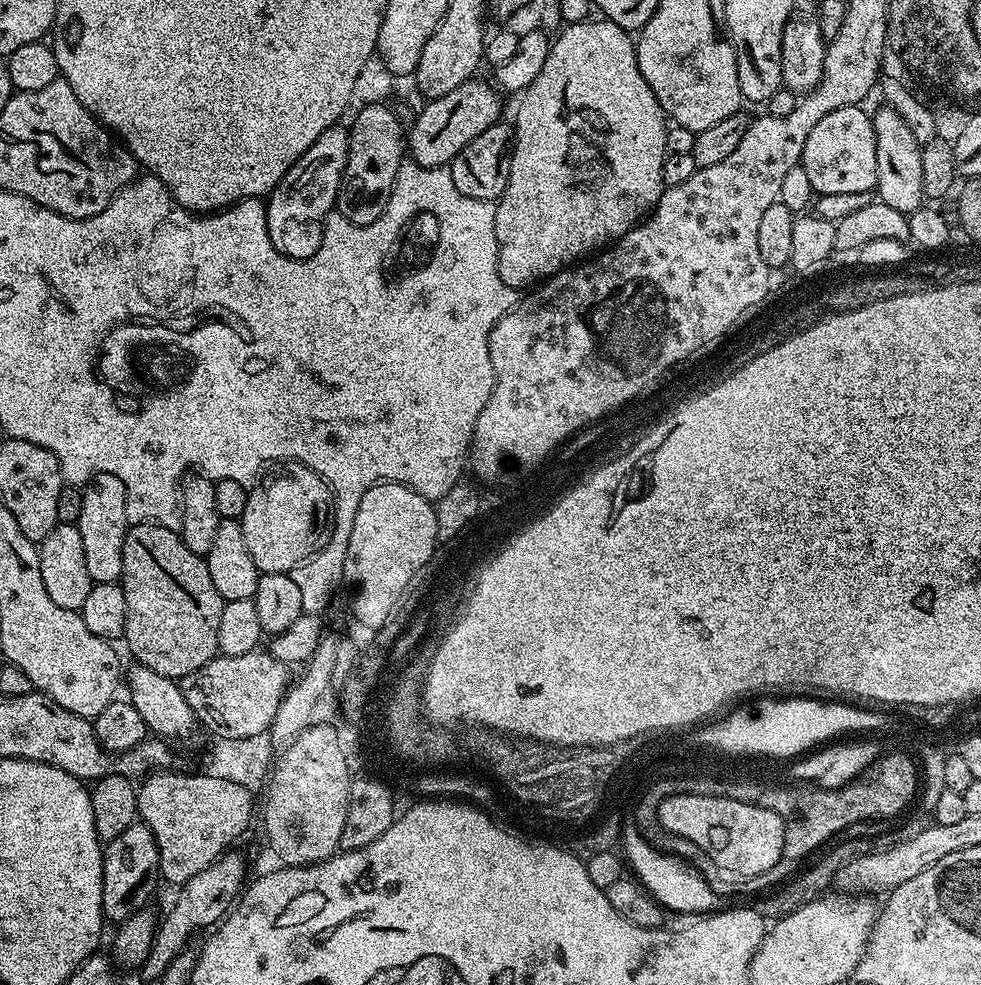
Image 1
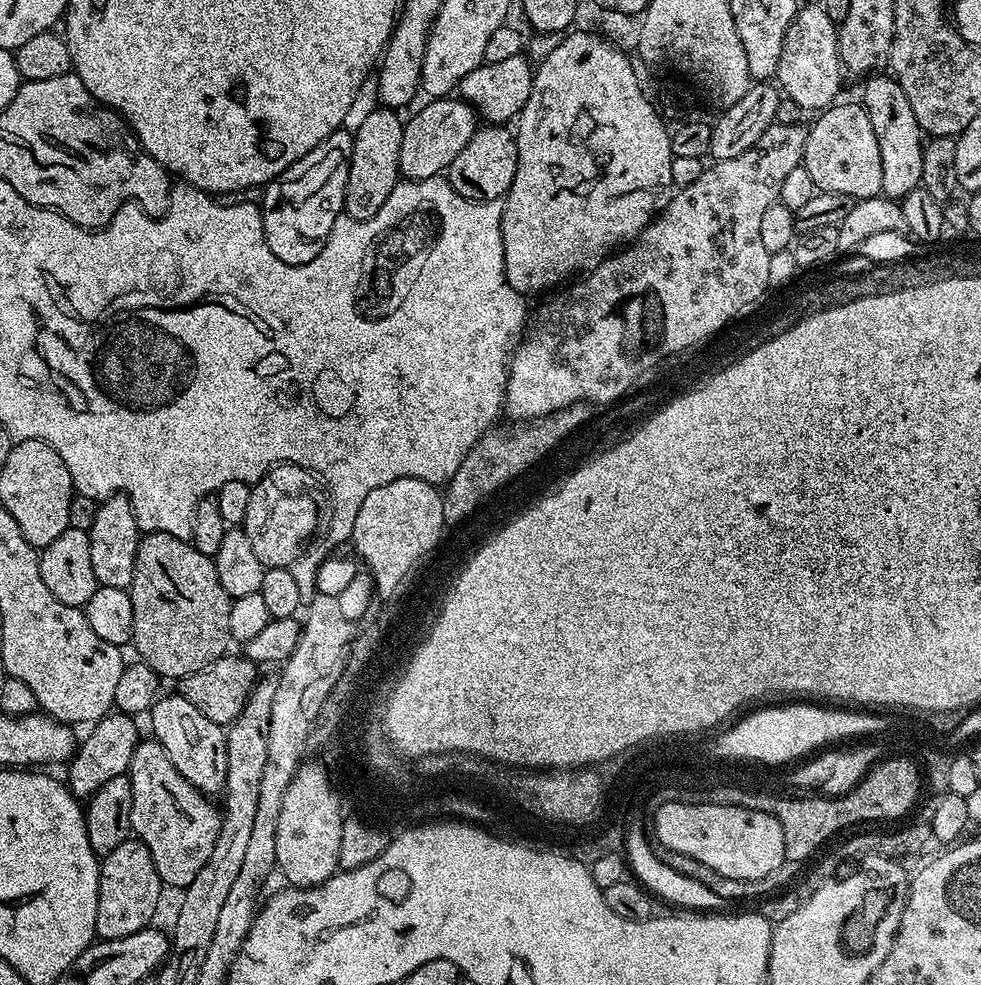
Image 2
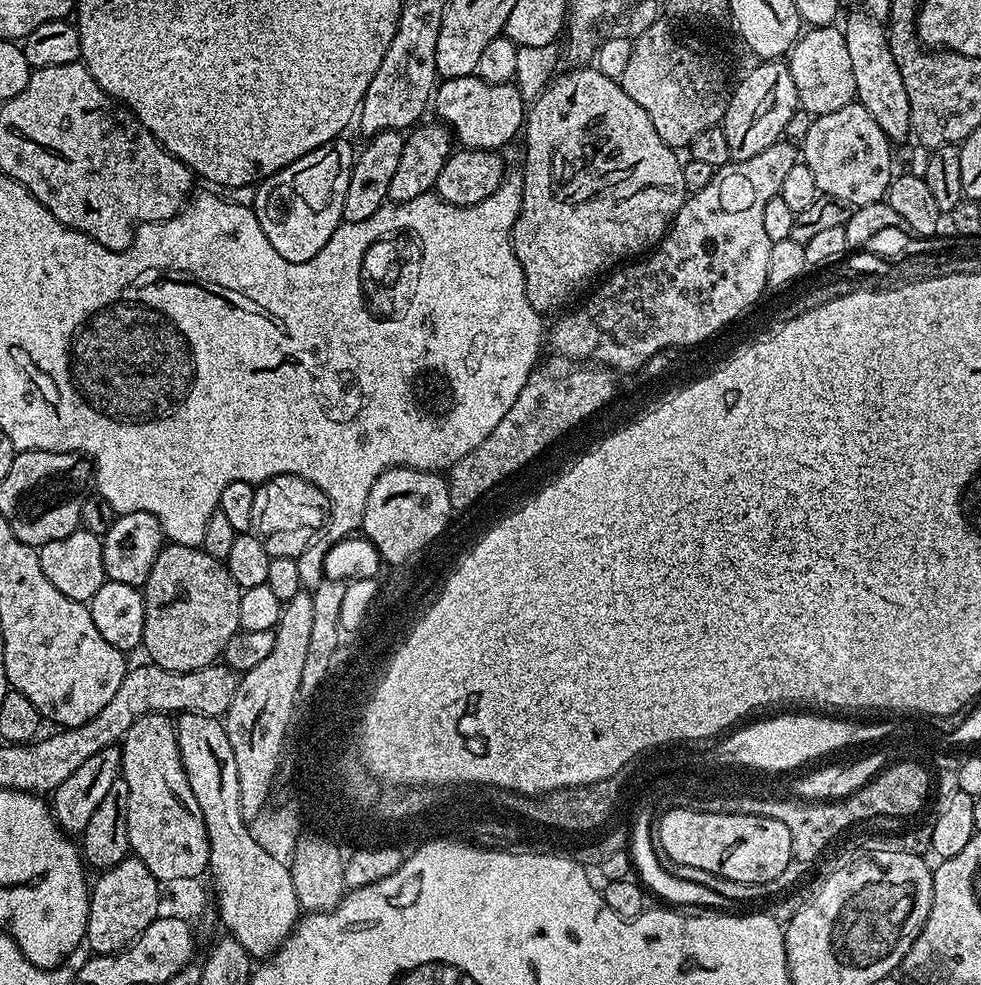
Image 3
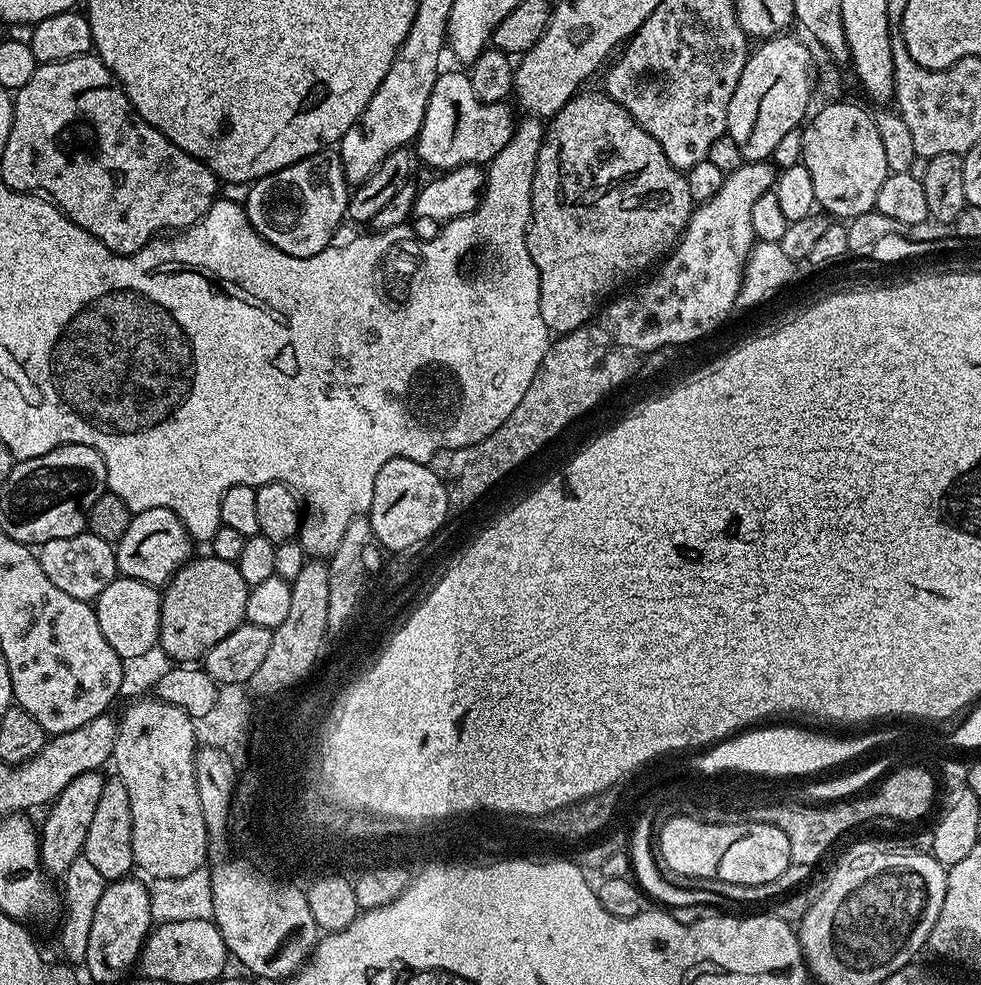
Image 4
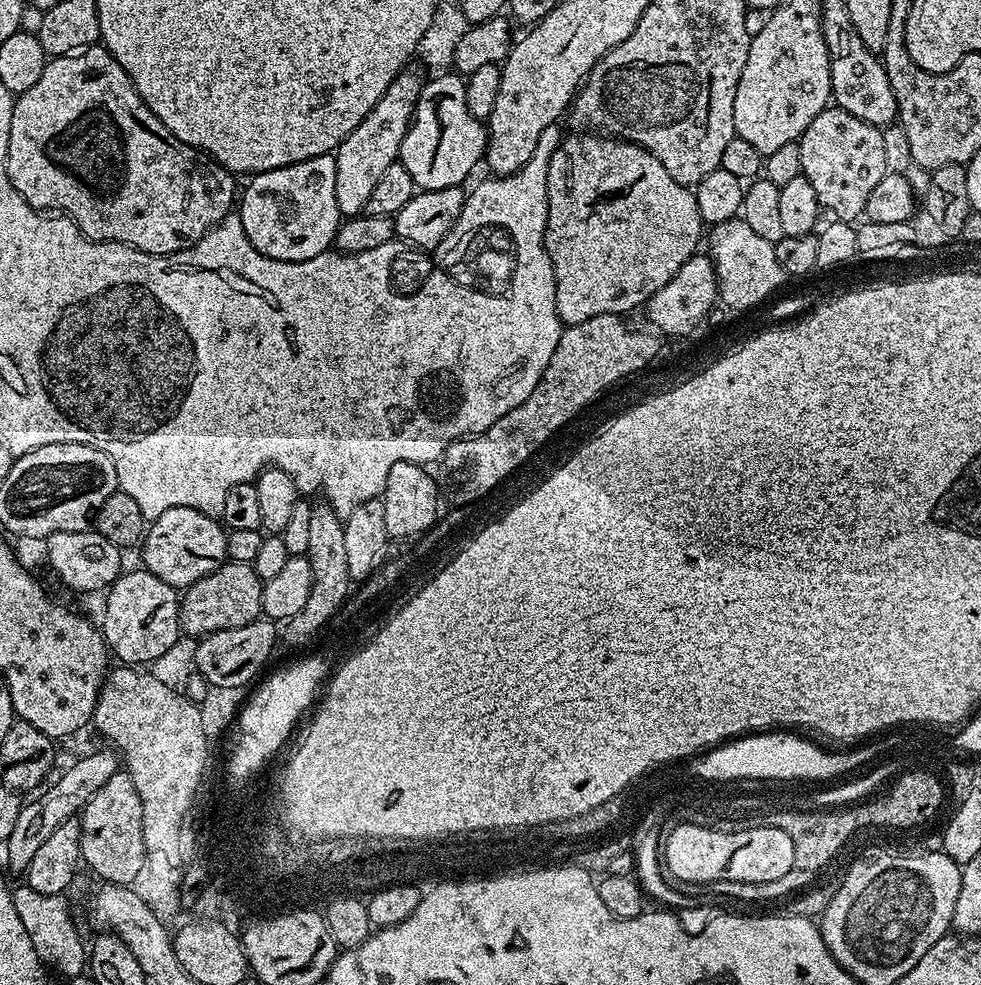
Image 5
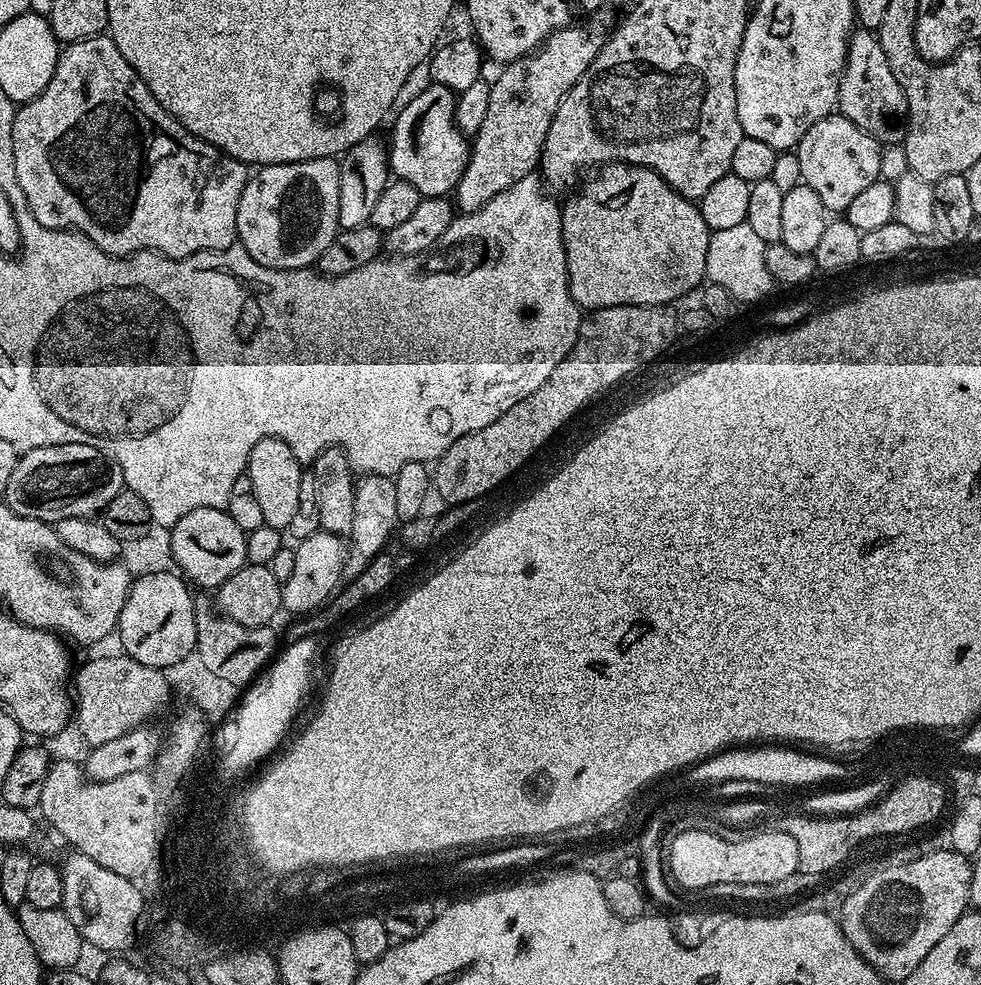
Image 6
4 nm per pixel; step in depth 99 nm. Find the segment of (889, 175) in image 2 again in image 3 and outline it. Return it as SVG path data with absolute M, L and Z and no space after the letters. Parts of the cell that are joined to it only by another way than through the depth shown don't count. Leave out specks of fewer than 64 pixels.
M863 10L849 11L847 16L848 21L842 24L842 31L854 68L854 81L857 83L855 99L866 110L870 110L874 122L882 126L889 140L899 142L909 139L912 131L910 98L906 98L906 86L902 83L902 74L898 74L894 54L890 54L885 27Z

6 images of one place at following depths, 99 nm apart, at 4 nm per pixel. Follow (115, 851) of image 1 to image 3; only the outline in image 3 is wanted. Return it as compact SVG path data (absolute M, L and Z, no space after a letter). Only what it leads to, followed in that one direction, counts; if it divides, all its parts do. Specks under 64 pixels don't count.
M131 854L122 862L118 862L118 866L105 868L97 876L100 877L94 880L90 888L88 921L86 922L84 939L87 947L92 947L91 951L95 955L115 956L123 948L133 944L142 934L142 930L146 930L146 926L150 926L150 922L154 922L159 916L159 898L162 884L161 881L154 878L154 874L150 874L150 870L146 870L146 862L142 862Z

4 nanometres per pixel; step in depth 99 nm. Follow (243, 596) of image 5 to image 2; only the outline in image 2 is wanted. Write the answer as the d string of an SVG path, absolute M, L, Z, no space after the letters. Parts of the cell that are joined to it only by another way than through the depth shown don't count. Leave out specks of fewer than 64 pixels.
M161 532L141 535L134 562L132 586L127 589L127 594L134 606L131 647L136 648L140 655L137 657L143 663L149 664L157 676L189 676L210 666L229 651L228 644L233 643L230 634L230 606L233 599L226 594L226 590L222 590L222 582L218 582L215 559L199 553L191 542Z

